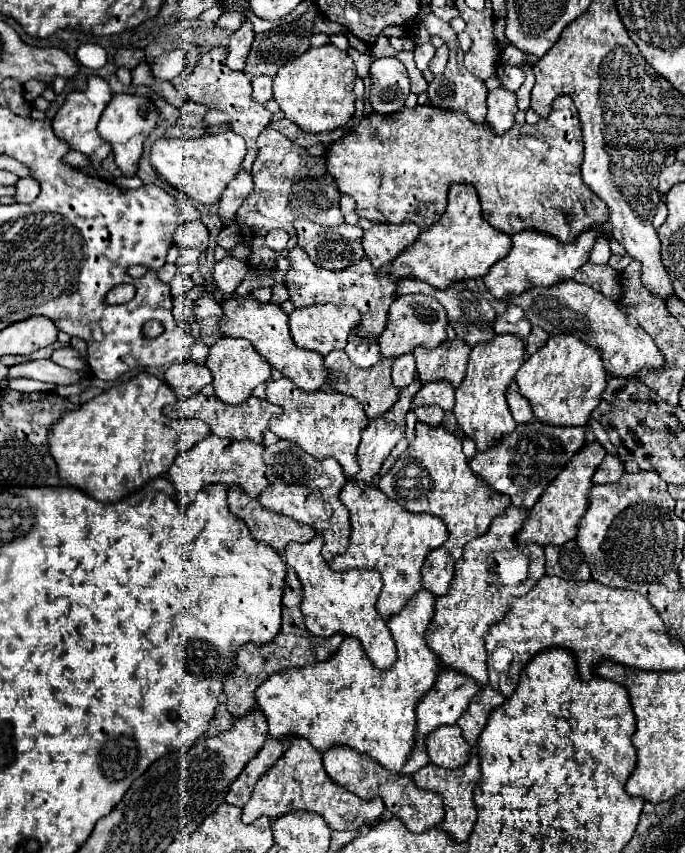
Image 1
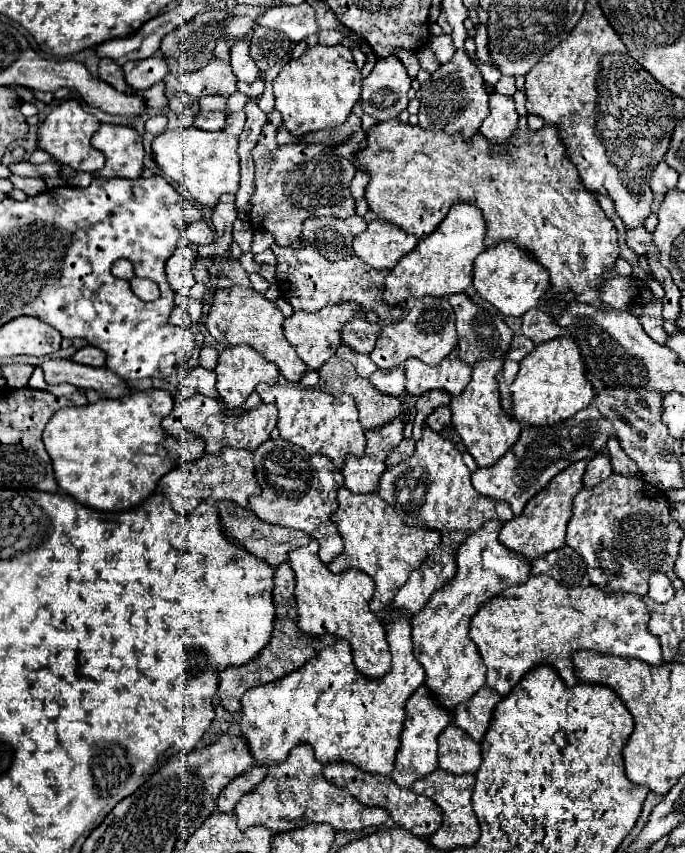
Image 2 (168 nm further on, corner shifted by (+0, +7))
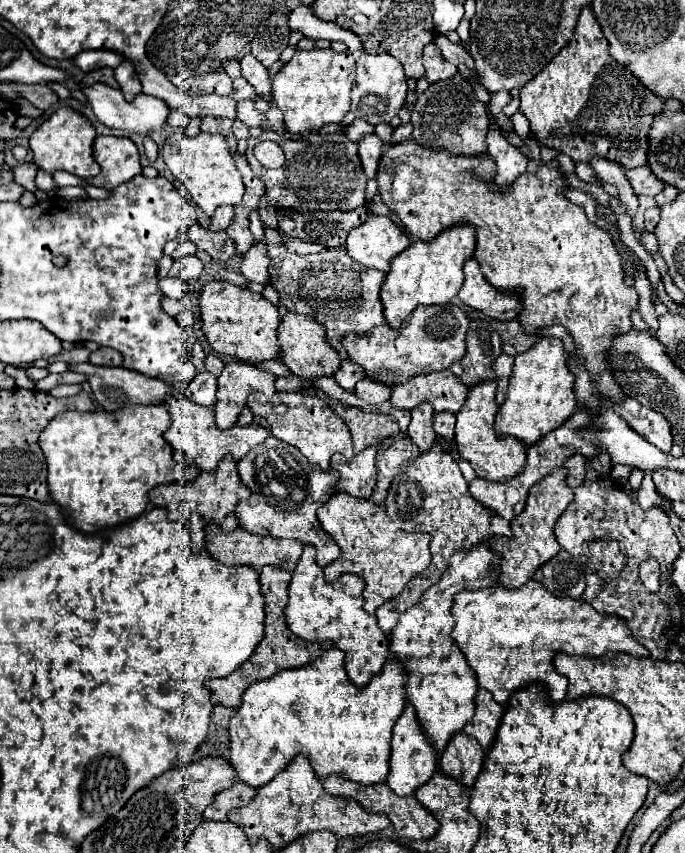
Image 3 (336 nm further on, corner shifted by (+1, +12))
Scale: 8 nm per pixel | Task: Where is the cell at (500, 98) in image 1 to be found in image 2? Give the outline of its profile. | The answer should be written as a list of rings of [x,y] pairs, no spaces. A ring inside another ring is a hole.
[[[490,93],[490,115],[484,119],[480,131],[492,143],[506,143],[518,125],[518,113],[514,109],[514,99],[510,95]]]

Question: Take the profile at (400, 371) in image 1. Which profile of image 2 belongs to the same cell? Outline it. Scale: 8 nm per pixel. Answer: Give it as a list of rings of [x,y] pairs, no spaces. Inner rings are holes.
[[[404,367],[388,369],[388,373],[378,369],[376,373],[372,373],[370,381],[372,381],[372,385],[378,391],[382,391],[386,395],[402,395],[404,393],[404,385],[406,385],[406,381],[404,381]]]

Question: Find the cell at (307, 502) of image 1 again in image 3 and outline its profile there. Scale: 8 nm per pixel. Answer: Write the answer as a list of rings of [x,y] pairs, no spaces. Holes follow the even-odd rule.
[[[269,436],[263,444],[255,446],[243,460],[237,464],[241,482],[251,490],[251,498],[237,506],[237,522],[239,528],[259,534],[259,536],[273,536],[273,538],[291,538],[303,544],[313,544],[317,550],[317,564],[325,568],[329,562],[337,560],[341,554],[339,546],[333,538],[321,528],[315,512],[323,506],[333,494],[333,476],[325,474],[321,468],[311,466],[305,456]]]

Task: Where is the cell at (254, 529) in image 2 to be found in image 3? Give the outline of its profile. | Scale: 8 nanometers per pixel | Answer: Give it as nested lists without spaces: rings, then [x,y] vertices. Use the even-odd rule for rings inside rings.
[[[207,524],[205,526],[205,546],[207,552],[219,560],[221,564],[227,566],[251,566],[251,568],[261,568],[261,566],[277,566],[281,570],[295,570],[295,564],[303,552],[303,544],[299,540],[279,540],[279,538],[271,538],[271,536],[255,536],[249,534],[241,528],[233,530],[233,532],[223,532],[219,530],[217,524]]]

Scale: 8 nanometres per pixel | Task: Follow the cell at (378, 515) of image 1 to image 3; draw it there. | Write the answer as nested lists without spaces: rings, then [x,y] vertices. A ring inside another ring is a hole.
[[[335,492],[327,504],[317,510],[317,520],[323,530],[341,548],[341,556],[325,566],[325,580],[333,582],[341,574],[357,574],[365,580],[365,612],[375,614],[379,606],[403,592],[413,576],[423,572],[431,562],[429,536],[417,532],[403,532],[393,524],[383,506],[365,498],[353,498],[347,492]]]

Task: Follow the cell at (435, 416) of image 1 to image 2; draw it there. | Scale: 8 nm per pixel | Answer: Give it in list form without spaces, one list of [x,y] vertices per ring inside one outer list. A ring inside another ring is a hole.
[[[442,405],[440,409],[434,409],[430,415],[428,415],[428,425],[434,429],[434,431],[440,431],[442,427],[446,427],[448,423],[450,423],[450,417],[452,417],[452,413],[450,413],[450,407],[448,405]]]

